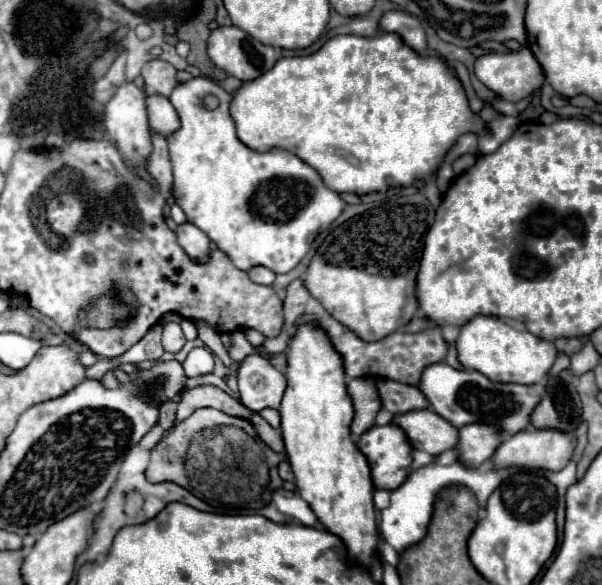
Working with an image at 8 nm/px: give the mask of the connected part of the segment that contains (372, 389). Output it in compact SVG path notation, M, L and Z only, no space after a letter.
M369 377L351 379L347 385L347 391L355 405L355 419L351 423L351 433L355 437L361 437L369 427L375 425L375 417L381 409L377 383L375 379L369 379Z

